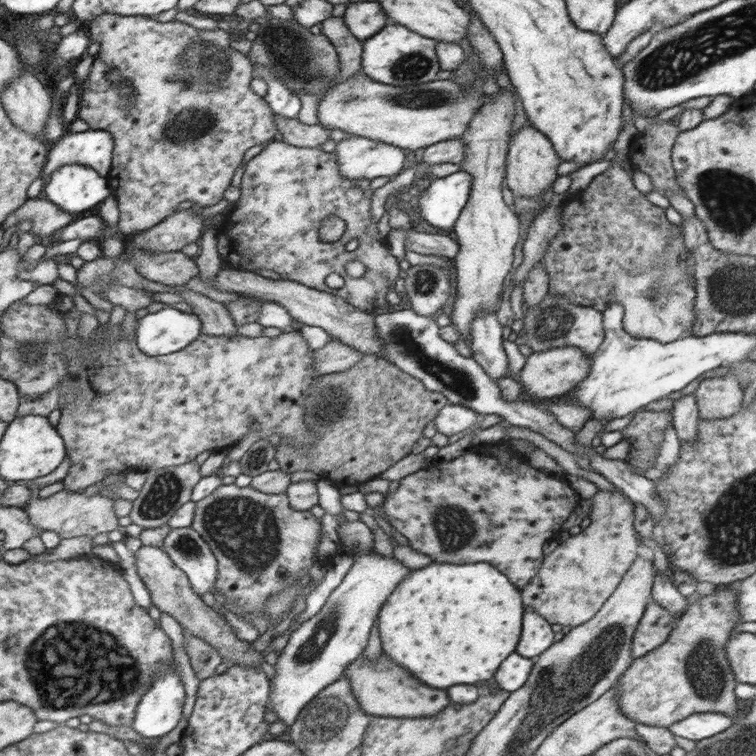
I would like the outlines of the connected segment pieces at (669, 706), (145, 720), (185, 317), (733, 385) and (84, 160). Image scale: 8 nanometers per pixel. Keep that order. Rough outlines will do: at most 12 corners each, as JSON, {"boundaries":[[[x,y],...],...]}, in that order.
{"boundaries":[[[731,587],[689,604],[613,687],[635,723],[735,717]],[[177,664],[159,671],[137,705],[132,729],[165,736],[185,700]],[[166,307],[136,321],[147,356],[171,355],[195,342],[201,322]],[[733,375],[702,379],[698,418],[731,417],[742,389]],[[111,131],[67,132],[51,147],[43,175],[67,164],[111,172]]]}

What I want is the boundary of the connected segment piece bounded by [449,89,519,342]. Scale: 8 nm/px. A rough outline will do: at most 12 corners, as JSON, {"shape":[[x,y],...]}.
{"shape":[[513,94],[464,132],[472,177],[453,226],[449,324],[466,342],[511,270],[519,220],[501,196]]}

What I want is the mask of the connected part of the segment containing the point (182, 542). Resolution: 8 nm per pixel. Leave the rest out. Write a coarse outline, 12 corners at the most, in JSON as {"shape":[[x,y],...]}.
{"shape":[[171,529],[161,549],[197,596],[216,586],[219,562],[195,529]]}

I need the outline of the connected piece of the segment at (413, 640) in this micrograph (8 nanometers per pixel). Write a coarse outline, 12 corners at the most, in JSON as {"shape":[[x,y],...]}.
{"shape":[[487,563],[412,569],[381,650],[433,688],[487,680],[520,640]]}

